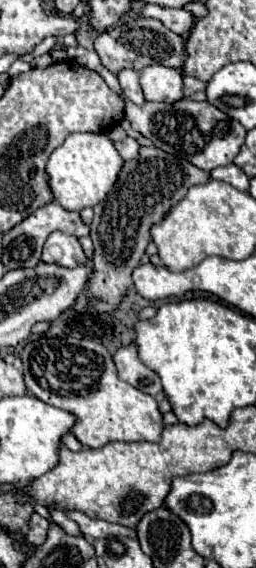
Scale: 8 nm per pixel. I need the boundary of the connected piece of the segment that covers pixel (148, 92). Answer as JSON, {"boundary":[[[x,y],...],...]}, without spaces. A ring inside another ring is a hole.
{"boundary":[[[161,64],[147,66],[139,72],[145,100],[151,102],[175,102],[183,98],[183,74]]]}

